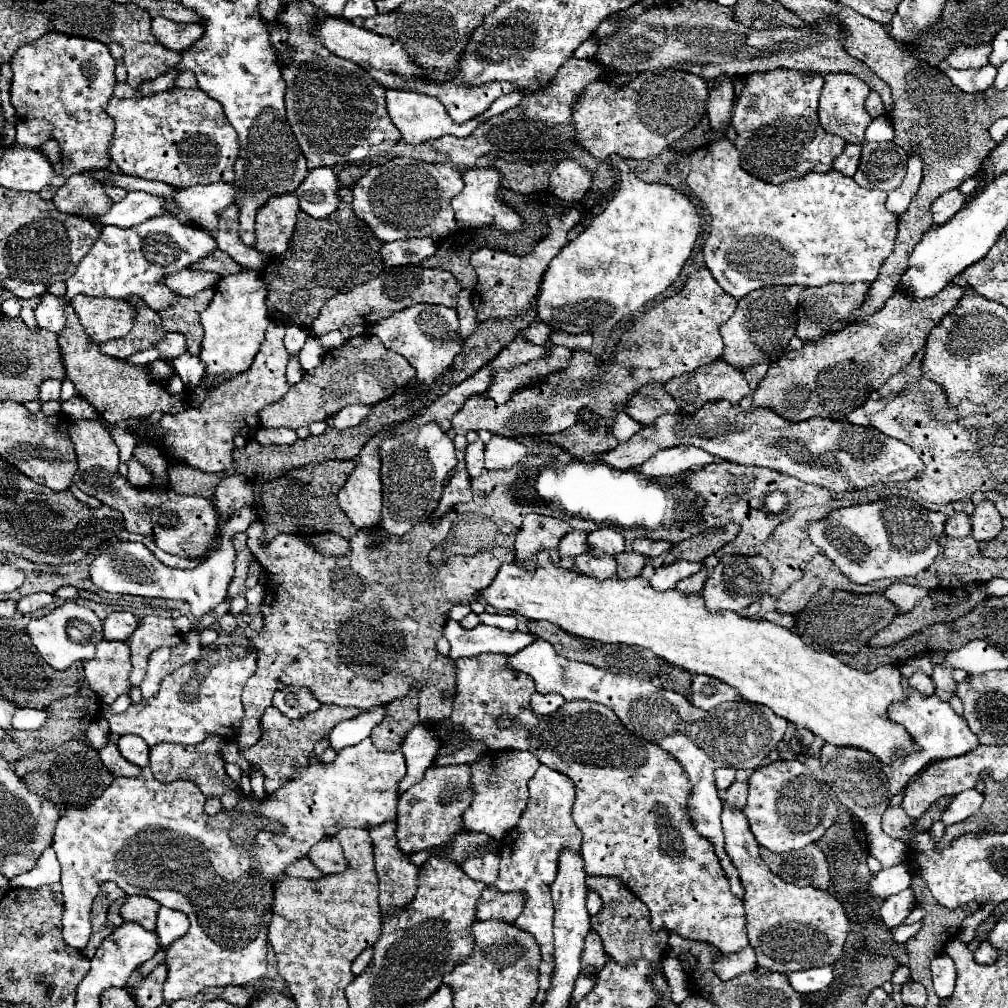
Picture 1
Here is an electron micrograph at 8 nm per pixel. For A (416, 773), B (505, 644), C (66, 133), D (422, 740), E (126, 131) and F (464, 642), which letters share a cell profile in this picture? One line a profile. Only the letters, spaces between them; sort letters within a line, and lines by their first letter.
A D
B F
C
E

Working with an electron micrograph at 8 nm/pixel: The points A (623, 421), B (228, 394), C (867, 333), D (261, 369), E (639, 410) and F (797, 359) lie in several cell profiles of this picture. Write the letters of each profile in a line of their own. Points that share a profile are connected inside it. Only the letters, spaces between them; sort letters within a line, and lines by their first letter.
A
B D
C F
E

